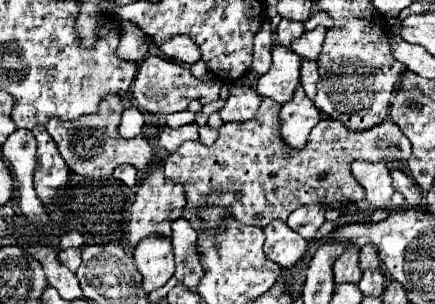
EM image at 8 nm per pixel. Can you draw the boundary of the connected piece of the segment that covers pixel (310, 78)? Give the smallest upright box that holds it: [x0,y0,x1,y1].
[301,60,319,100]

